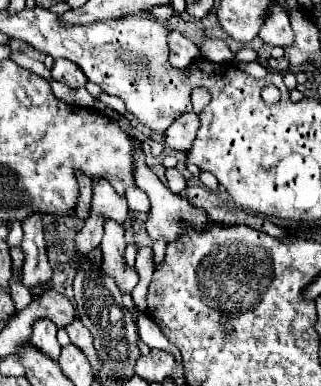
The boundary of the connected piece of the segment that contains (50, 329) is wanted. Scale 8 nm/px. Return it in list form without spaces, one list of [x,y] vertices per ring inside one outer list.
[[[37,320],[37,324],[33,324],[33,336],[31,336],[31,344],[37,346],[39,350],[43,350],[45,354],[49,354],[53,360],[57,360],[61,346],[55,338],[57,334],[57,326],[51,320]]]

